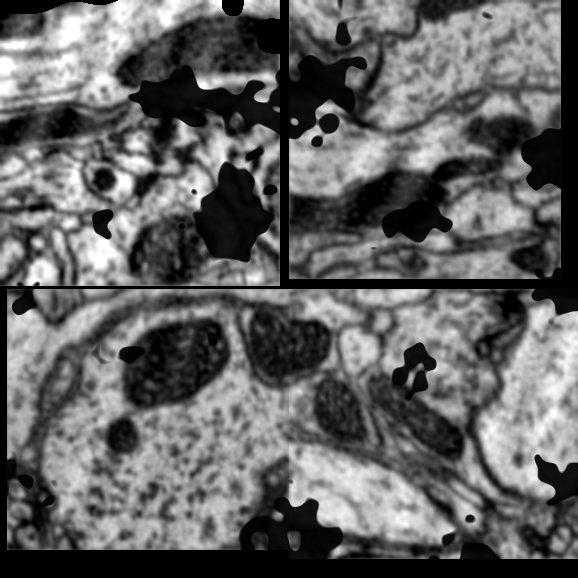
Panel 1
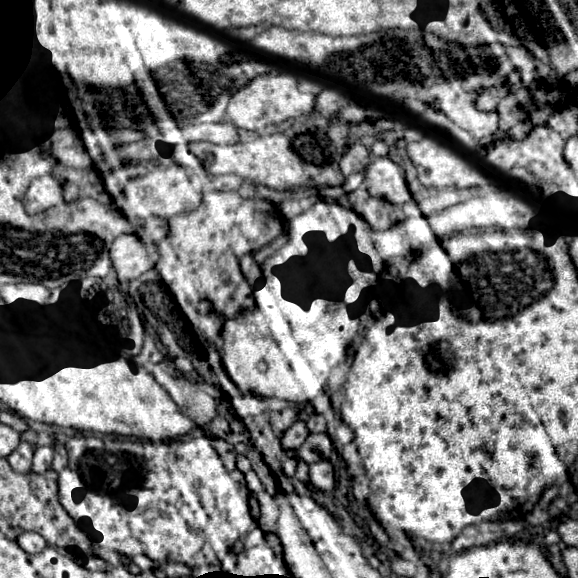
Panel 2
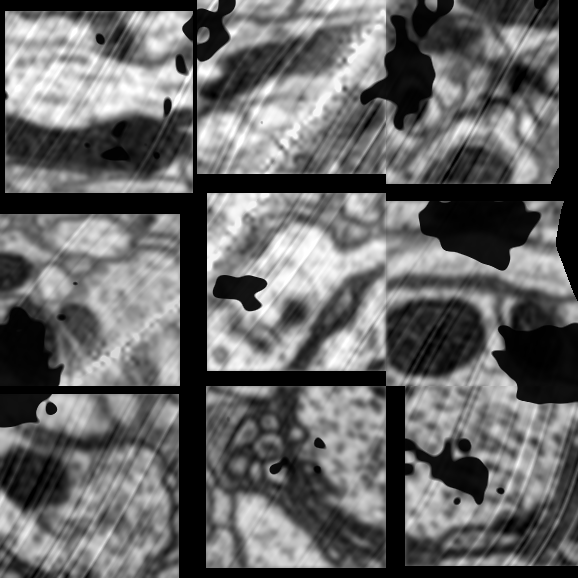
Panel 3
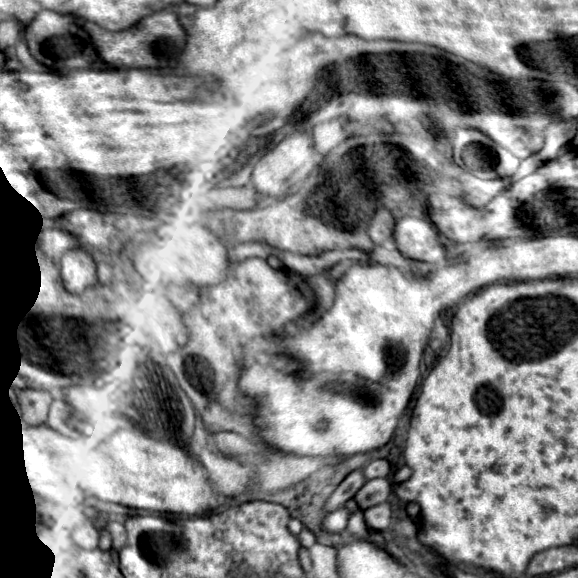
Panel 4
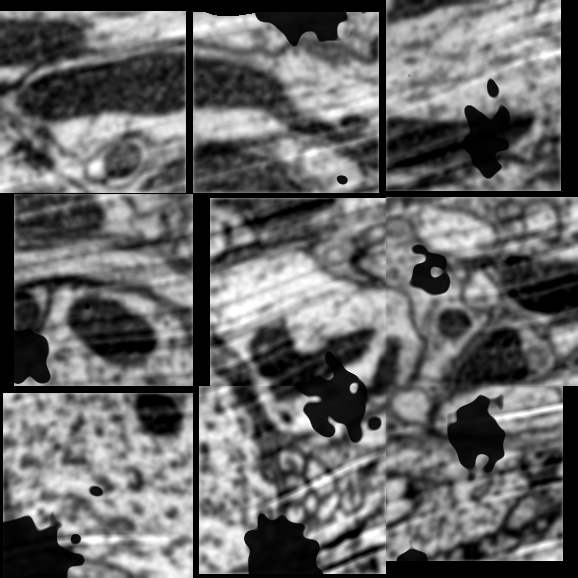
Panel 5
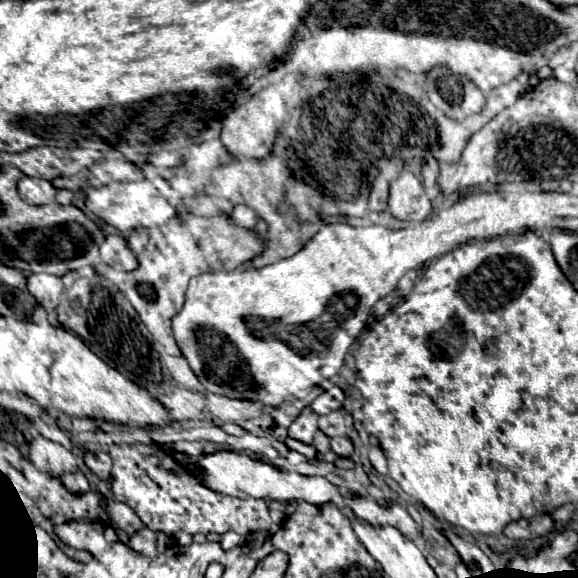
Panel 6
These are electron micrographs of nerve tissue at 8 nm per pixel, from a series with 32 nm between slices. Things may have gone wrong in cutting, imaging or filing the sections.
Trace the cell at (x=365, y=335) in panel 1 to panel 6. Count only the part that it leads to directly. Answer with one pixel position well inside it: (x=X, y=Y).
(x=115, y=253)

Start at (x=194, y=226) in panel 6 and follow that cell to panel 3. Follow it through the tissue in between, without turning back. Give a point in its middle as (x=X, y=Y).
(x=155, y=280)

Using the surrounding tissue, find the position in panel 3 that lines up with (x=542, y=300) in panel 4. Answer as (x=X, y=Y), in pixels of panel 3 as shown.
(x=444, y=308)

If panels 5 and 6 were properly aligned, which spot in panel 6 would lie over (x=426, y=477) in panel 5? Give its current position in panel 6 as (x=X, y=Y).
(x=195, y=464)

